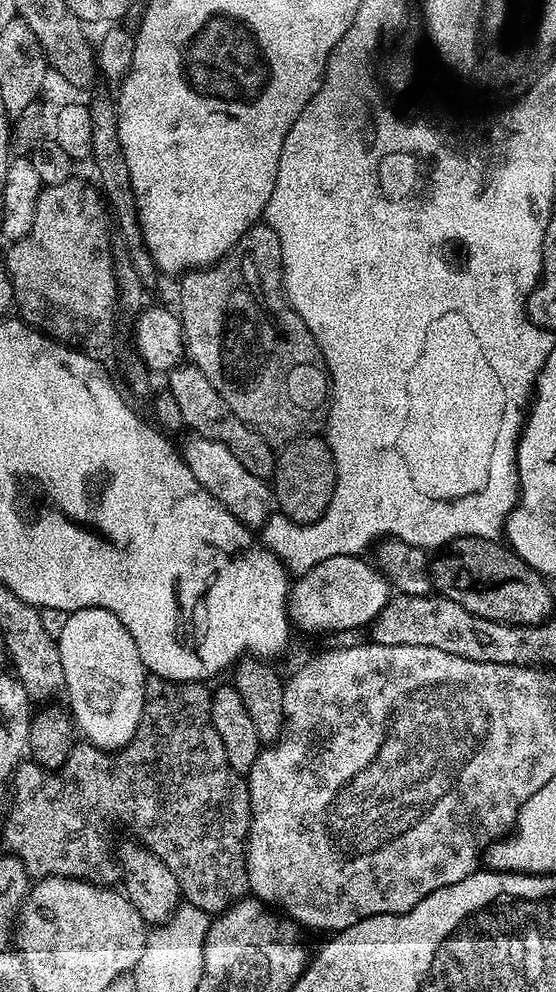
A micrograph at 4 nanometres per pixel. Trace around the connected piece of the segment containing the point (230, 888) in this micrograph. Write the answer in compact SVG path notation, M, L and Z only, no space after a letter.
M149 677L146 684L146 700L139 726L130 743L118 750L114 755L102 750L92 743L80 742L68 755L67 761L57 769L49 770L41 768L35 762L21 763L20 767L10 777L10 789L12 788L12 801L8 804L8 813L4 816L4 844L9 853L24 864L29 877L43 878L46 876L68 876L72 880L87 880L90 884L112 886L117 883L117 861L114 859L114 848L108 845L108 836L100 832L100 819L117 817L135 835L133 836L147 851L159 857L163 863L173 872L180 886L183 899L193 908L198 908L209 914L219 914L243 899L248 887L247 870L247 839L249 822L249 790L247 781L233 772L226 758L225 747L218 737L212 724L212 697L207 685L199 681L173 681L164 677Z

